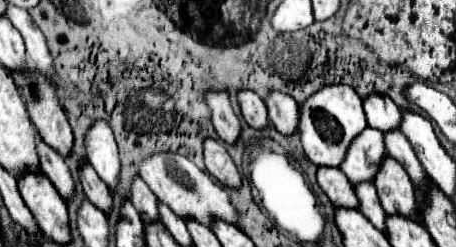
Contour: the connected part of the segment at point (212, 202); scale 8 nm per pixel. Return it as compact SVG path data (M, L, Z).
M153 154L141 162L141 178L147 182L153 194L163 204L167 204L179 218L191 218L203 226L211 226L213 220L223 220L231 226L241 228L239 210L231 204L229 194L189 158L183 158L179 154Z

